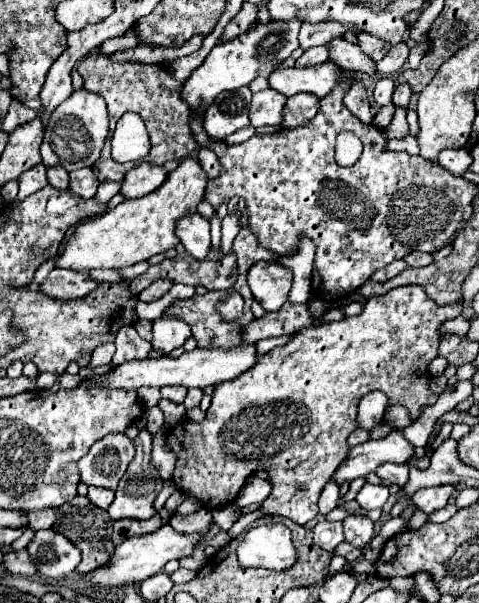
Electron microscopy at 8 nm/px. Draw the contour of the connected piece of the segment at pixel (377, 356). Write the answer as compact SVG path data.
M400 286L382 296L368 298L362 314L298 330L288 344L264 354L252 370L216 386L204 422L184 420L168 432L166 448L178 458L172 482L186 496L196 496L204 506L220 508L236 500L248 476L264 470L272 482L272 492L260 504L260 510L266 516L286 516L304 526L318 514L320 492L330 480L332 470L346 458L346 438L356 428L358 400L364 394L382 390L388 394L390 404L408 406L412 420L418 418L424 404L436 402L438 396L428 388L428 380L420 378L426 378L428 362L438 356L438 326L444 320L460 316L460 312L462 304L438 306L420 286Z

